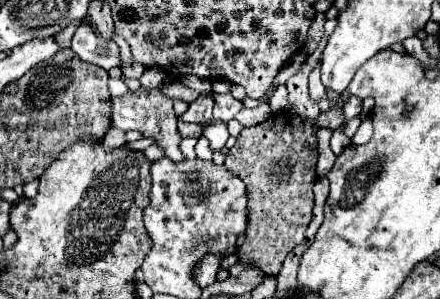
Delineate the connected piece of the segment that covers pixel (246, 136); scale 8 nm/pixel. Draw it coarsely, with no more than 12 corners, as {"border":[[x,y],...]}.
{"border":[[317,121],[245,127],[225,167],[249,191],[239,261],[277,275],[313,219]]}

